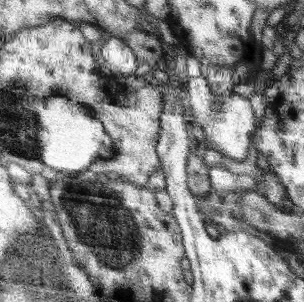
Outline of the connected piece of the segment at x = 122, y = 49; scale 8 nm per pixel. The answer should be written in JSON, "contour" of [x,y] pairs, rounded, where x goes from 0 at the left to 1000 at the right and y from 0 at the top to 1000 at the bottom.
{"contour":[[[368,119],[339,142],[336,189],[378,248],[438,248],[467,212],[447,169],[395,123]]]}

